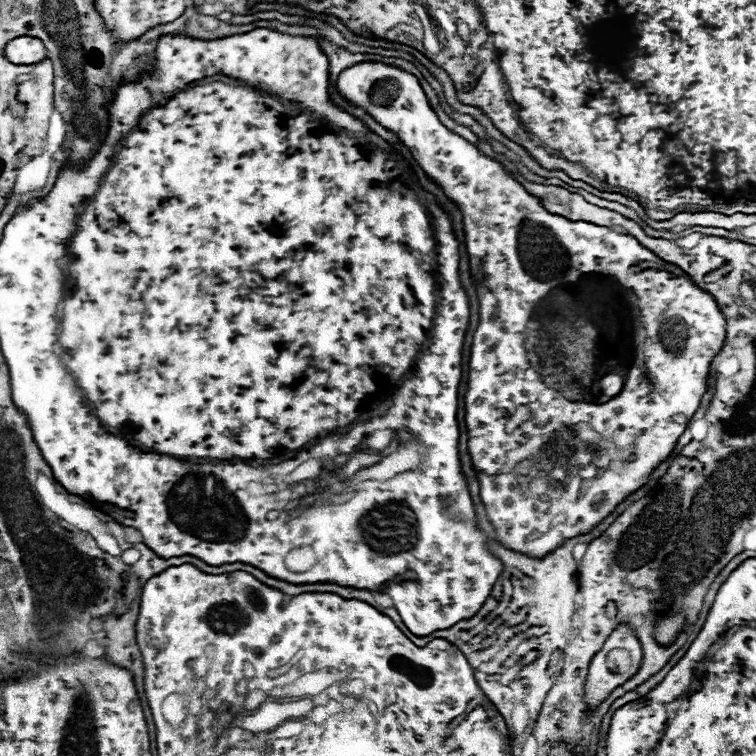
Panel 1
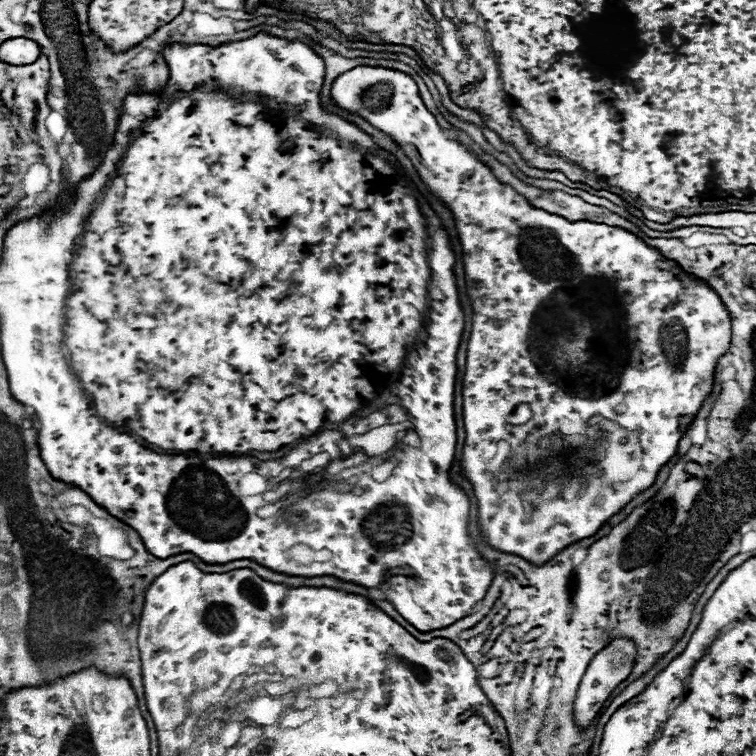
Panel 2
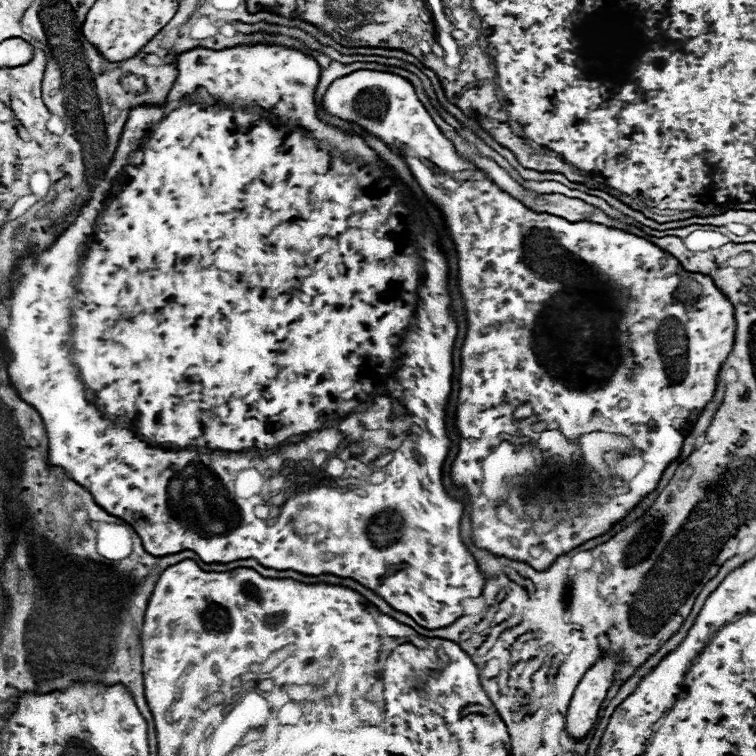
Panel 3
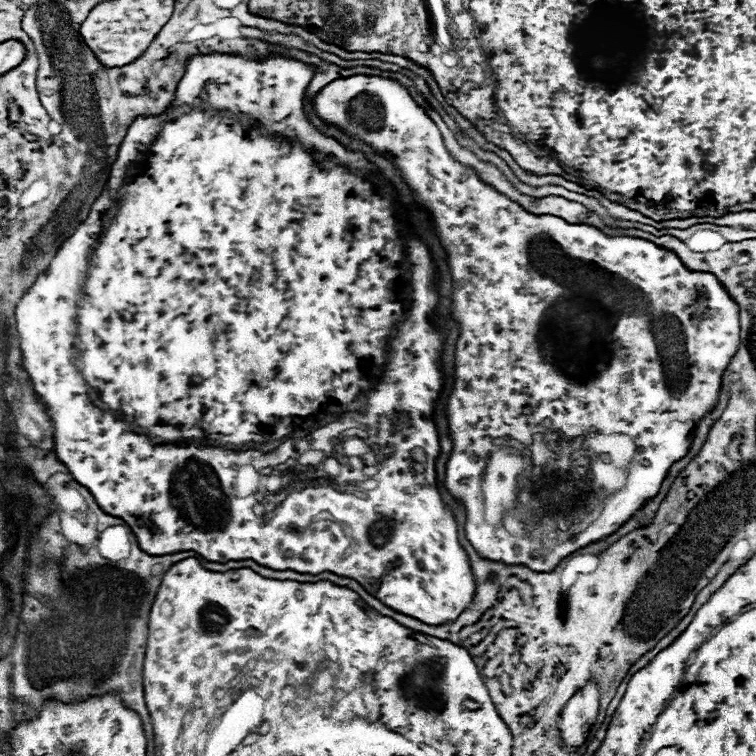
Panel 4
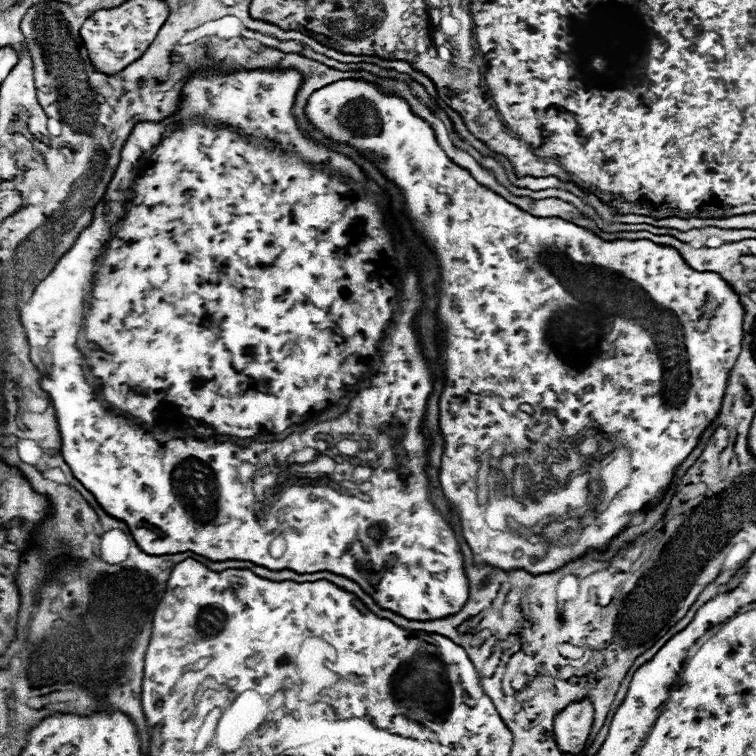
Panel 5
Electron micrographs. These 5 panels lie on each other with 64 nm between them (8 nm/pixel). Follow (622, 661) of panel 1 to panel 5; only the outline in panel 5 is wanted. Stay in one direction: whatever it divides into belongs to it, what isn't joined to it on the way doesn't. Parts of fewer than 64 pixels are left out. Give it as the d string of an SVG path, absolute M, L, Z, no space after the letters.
M588 700L574 702L554 718L554 738L562 752L580 754L592 726L592 704Z

